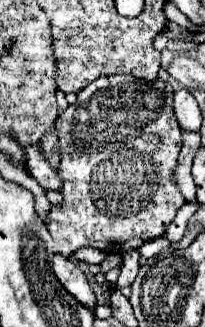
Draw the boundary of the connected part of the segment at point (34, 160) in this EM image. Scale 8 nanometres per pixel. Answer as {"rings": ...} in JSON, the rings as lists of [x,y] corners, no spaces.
{"rings":[[[41,144],[25,146],[25,158],[27,158],[27,172],[39,182],[43,190],[61,190],[61,176],[59,172],[47,162]]]}

